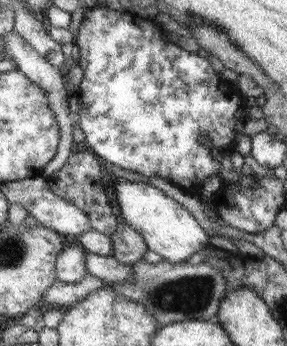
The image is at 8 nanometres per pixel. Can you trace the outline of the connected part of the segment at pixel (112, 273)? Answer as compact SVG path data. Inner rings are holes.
M84 252L86 271L110 283L122 283L133 276L132 266L124 265L112 256L101 256Z

